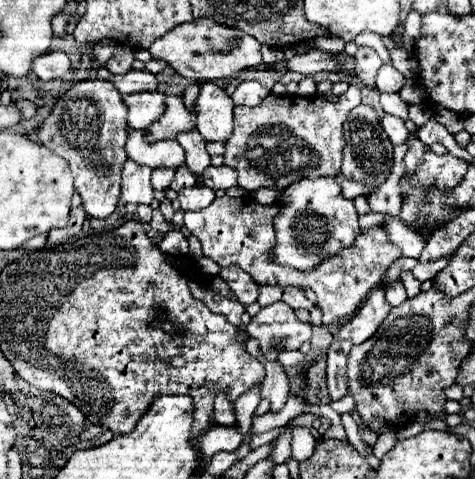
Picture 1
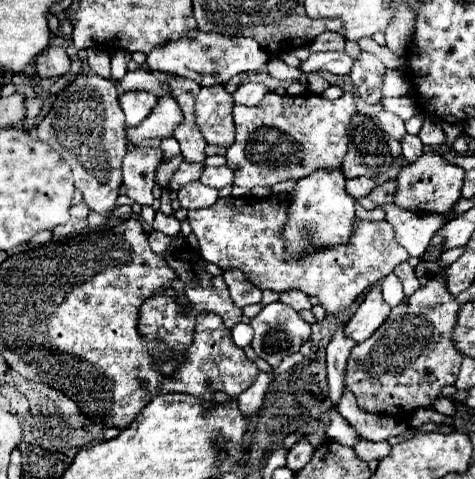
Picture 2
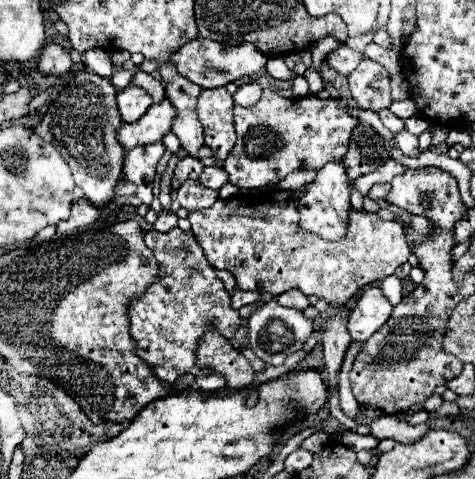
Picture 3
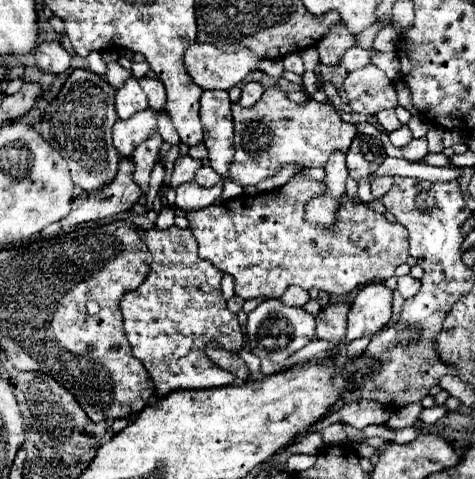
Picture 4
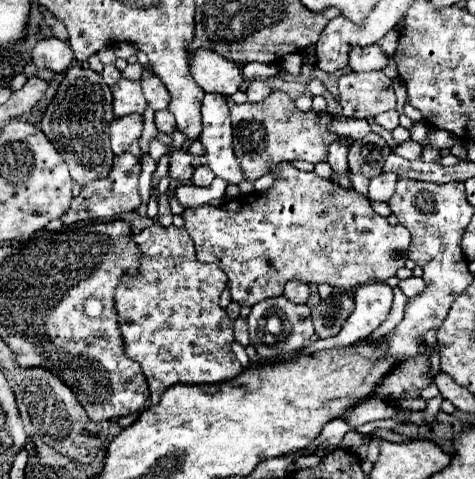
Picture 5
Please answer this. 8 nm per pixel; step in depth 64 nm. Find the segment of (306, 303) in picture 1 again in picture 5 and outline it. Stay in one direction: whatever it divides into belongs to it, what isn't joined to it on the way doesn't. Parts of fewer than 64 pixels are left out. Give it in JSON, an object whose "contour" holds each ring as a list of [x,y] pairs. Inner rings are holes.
{"contour":[[[290,280],[286,284],[286,290],[284,290],[284,296],[288,300],[292,300],[294,304],[306,304],[308,296],[310,296],[310,286],[304,284],[302,280]]]}

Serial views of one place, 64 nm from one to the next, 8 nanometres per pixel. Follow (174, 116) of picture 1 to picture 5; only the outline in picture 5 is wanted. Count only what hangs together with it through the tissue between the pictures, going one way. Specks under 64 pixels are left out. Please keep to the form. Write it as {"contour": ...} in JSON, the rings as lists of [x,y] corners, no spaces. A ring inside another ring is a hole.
{"contour":[[[128,114],[122,118],[114,118],[110,124],[110,142],[112,152],[122,154],[128,150],[128,146],[138,140],[142,134],[142,116],[140,114]]]}

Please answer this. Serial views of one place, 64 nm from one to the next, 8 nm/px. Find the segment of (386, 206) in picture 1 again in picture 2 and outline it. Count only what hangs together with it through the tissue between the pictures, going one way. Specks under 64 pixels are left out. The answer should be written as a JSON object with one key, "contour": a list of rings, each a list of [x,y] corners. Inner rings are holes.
{"contour":[[[388,180],[376,188],[372,188],[372,192],[368,194],[368,198],[376,204],[376,206],[384,206],[384,204],[390,204],[392,202],[392,194],[394,194],[394,188],[396,188],[396,182],[394,180]]]}

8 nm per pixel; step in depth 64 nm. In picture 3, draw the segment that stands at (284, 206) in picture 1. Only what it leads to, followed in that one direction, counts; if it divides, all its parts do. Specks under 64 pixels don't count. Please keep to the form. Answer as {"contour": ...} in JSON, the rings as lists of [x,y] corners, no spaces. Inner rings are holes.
{"contour":[[[342,162],[326,164],[318,170],[316,182],[308,184],[308,192],[298,202],[300,212],[300,228],[310,230],[326,240],[340,240],[346,234],[348,226],[348,212],[350,212],[350,190],[348,190],[348,176],[344,172]]]}

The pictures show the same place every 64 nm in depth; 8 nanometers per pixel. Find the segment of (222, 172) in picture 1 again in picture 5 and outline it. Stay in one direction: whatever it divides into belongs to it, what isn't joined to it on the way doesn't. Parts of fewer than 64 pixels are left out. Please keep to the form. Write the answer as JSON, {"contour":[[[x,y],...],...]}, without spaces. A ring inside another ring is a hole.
{"contour":[[[198,166],[194,176],[192,176],[192,180],[194,180],[196,186],[208,186],[214,180],[214,172],[208,166]]]}

